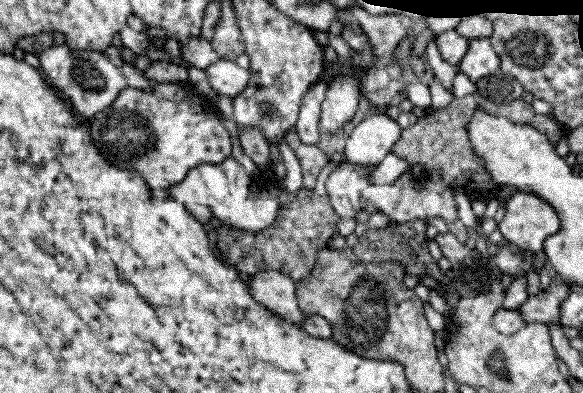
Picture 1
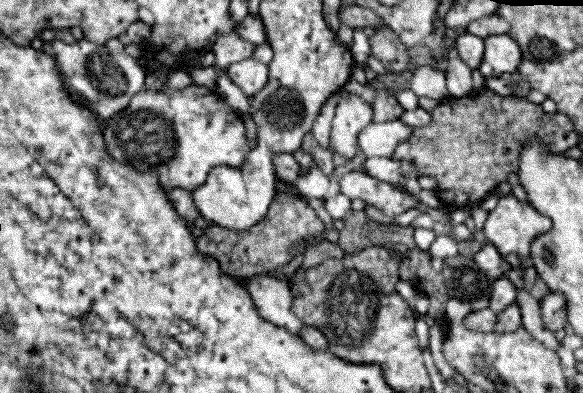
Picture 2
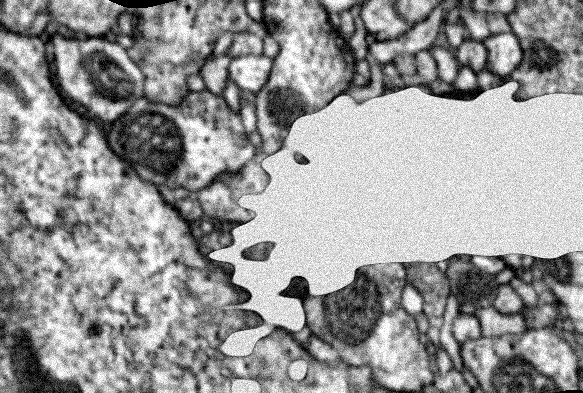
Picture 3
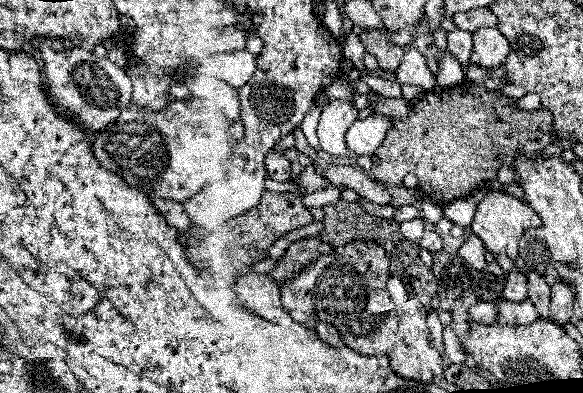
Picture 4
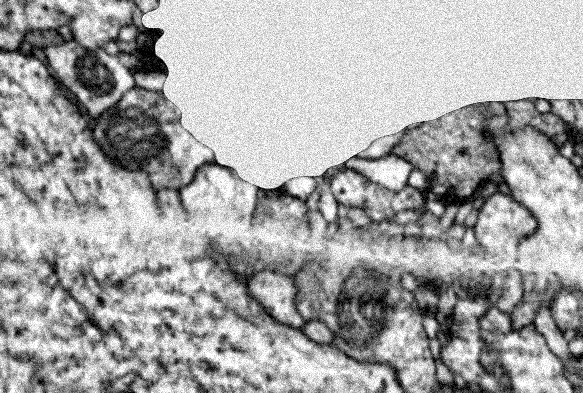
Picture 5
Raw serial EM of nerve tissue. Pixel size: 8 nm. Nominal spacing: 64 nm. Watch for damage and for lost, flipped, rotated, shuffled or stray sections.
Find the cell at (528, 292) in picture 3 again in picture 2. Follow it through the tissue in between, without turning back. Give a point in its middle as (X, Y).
(532, 320)

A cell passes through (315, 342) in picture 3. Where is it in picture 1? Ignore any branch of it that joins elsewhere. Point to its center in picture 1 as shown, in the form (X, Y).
(315, 326)

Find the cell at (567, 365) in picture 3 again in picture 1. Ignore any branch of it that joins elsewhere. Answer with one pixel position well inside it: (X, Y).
(523, 366)

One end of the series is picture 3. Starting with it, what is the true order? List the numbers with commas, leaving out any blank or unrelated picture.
3, 4, 2, 5, 1

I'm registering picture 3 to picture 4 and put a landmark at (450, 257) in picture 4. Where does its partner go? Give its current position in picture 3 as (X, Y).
(463, 263)

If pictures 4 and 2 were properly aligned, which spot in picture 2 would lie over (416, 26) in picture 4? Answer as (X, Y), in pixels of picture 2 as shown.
(429, 32)

